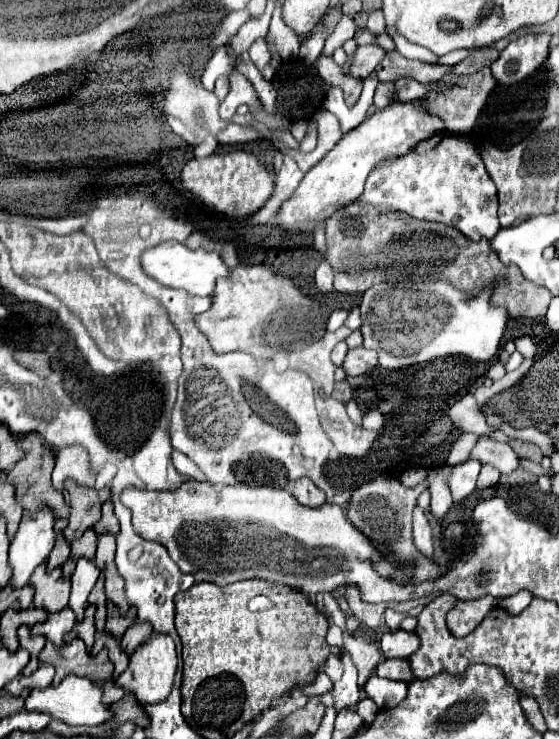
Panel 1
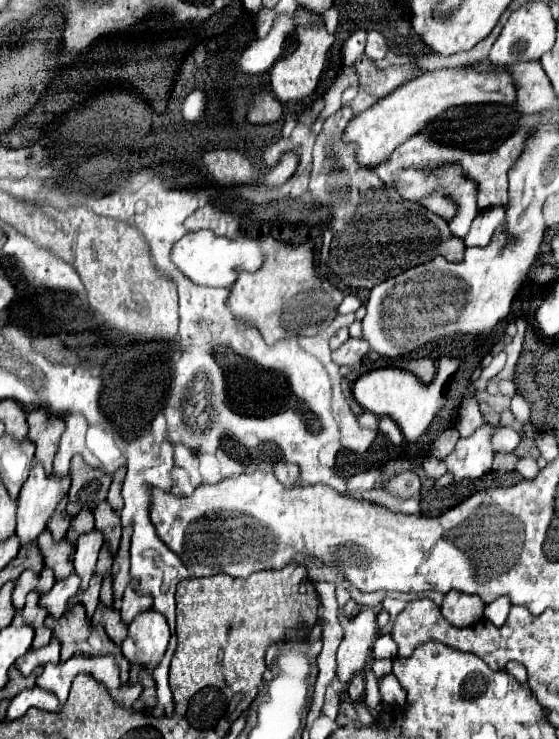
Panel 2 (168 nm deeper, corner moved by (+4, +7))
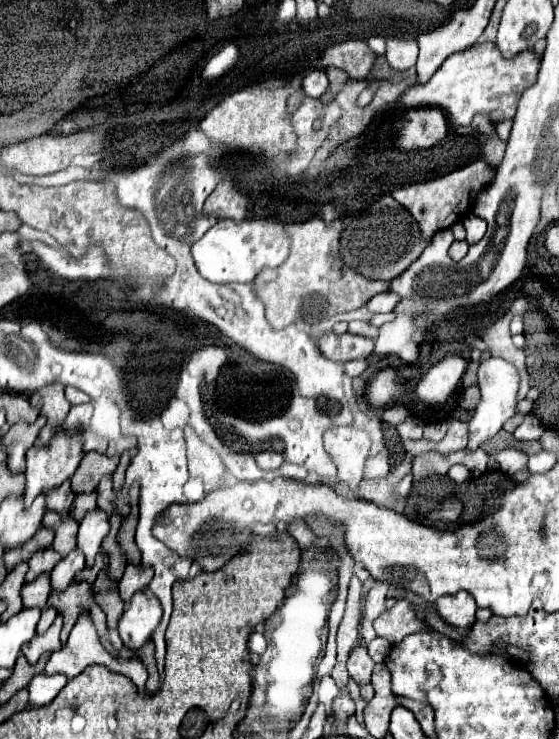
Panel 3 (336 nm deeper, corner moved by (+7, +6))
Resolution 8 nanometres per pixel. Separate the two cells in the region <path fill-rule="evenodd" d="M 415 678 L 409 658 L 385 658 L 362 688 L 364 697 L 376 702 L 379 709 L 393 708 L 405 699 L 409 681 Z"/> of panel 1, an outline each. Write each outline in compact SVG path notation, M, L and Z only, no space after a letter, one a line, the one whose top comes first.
M382 657L374 673L383 678L405 681L407 684L415 678L414 671L410 667L409 658L403 659L401 657Z
M373 674L362 688L364 697L376 702L379 709L393 708L405 699L407 683L401 680L392 680Z

